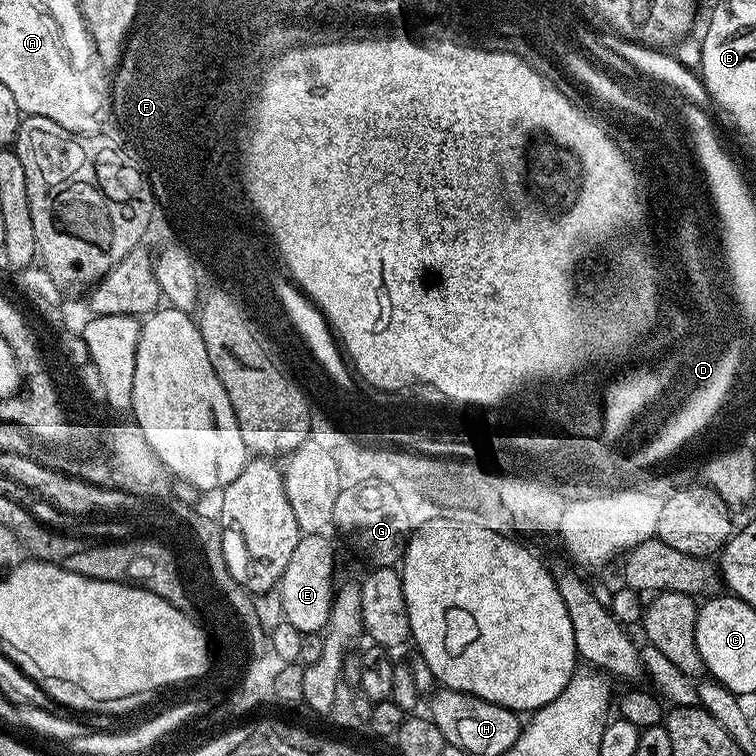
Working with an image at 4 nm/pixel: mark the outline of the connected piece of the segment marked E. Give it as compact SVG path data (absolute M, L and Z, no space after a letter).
M324 534L301 535L298 547L286 565L286 574L282 574L278 585L284 619L303 634L323 633L329 627L328 615L334 595L332 571L336 568L336 552L326 537Z

